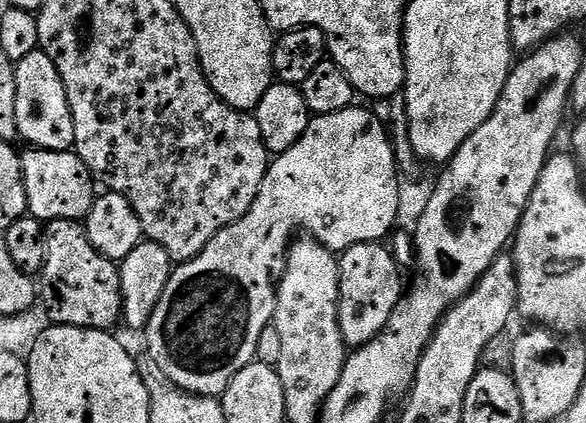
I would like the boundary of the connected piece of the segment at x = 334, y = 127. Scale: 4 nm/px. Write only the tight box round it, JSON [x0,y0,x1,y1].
[146,106,402,396]

